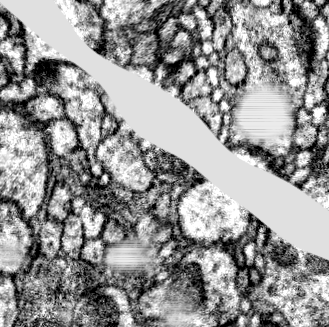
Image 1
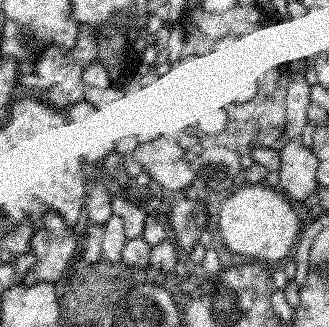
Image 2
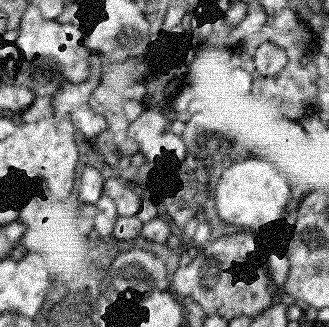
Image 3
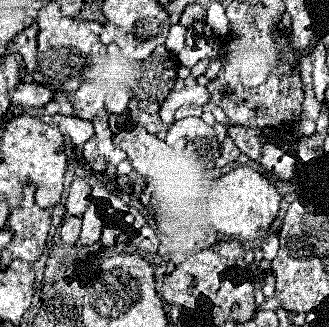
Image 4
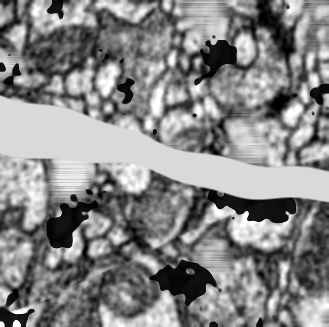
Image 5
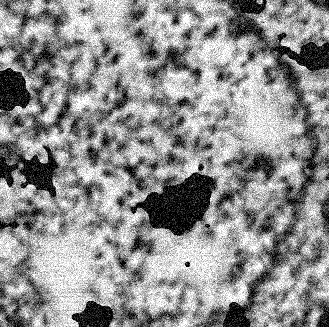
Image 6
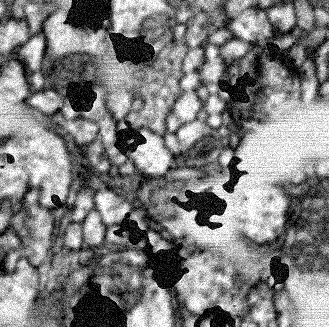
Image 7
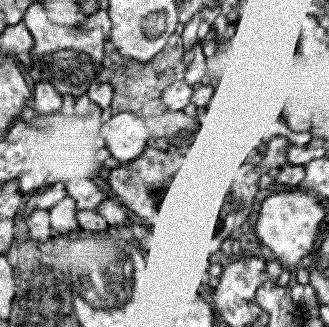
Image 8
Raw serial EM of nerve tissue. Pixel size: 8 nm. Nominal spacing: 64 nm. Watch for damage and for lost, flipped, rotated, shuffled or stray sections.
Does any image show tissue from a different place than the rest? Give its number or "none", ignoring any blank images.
6

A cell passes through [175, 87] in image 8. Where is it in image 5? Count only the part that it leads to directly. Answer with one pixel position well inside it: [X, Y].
[176, 95]

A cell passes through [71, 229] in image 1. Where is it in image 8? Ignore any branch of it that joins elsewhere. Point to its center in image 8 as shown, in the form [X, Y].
[63, 217]

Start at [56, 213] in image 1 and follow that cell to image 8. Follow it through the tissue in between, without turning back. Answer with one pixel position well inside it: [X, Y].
[56, 192]

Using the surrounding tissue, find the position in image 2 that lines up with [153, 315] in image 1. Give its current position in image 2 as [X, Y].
[197, 326]

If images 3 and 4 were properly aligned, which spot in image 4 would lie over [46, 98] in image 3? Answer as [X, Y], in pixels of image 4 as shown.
[62, 91]

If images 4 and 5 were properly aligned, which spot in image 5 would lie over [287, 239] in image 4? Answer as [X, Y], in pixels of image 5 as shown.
[299, 254]

